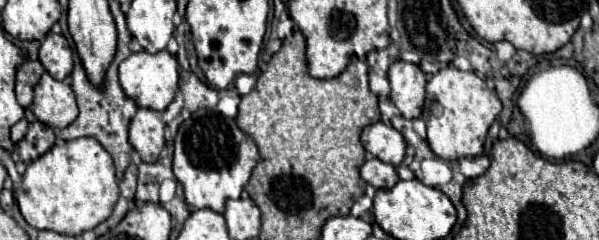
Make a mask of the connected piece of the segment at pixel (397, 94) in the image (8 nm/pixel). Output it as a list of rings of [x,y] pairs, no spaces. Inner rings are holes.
[[[397,60],[389,66],[389,82],[391,82],[391,102],[399,108],[399,112],[407,118],[419,118],[425,102],[425,74],[419,66]]]

